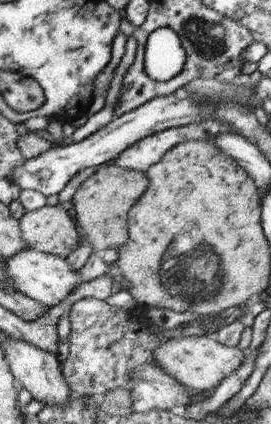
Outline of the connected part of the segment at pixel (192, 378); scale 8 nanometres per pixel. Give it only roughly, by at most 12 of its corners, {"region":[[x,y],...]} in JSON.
{"region":[[210,335],[166,339],[154,365],[200,394],[212,392],[246,352]]}

